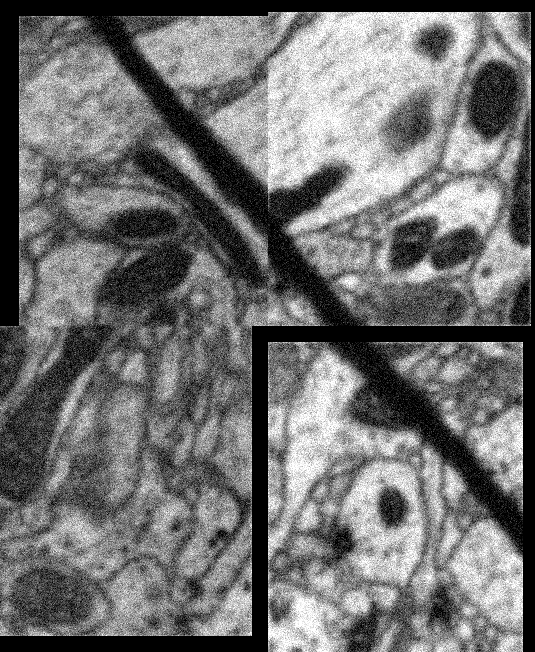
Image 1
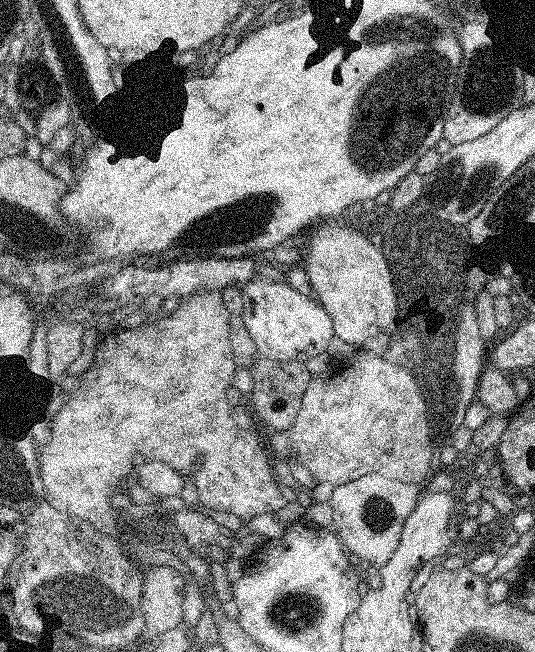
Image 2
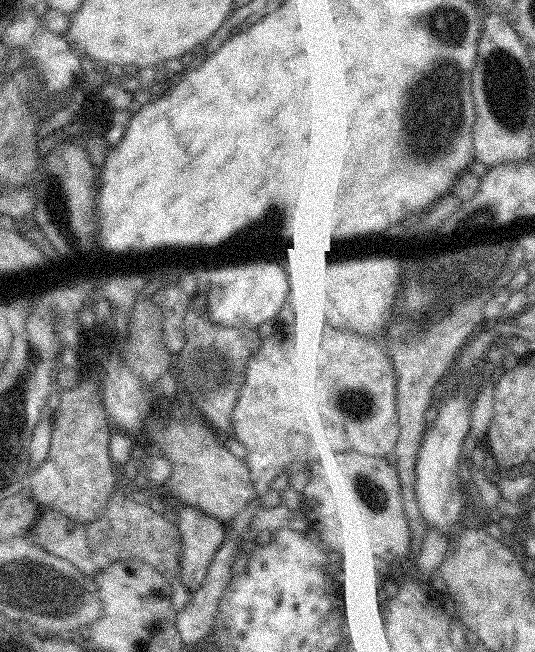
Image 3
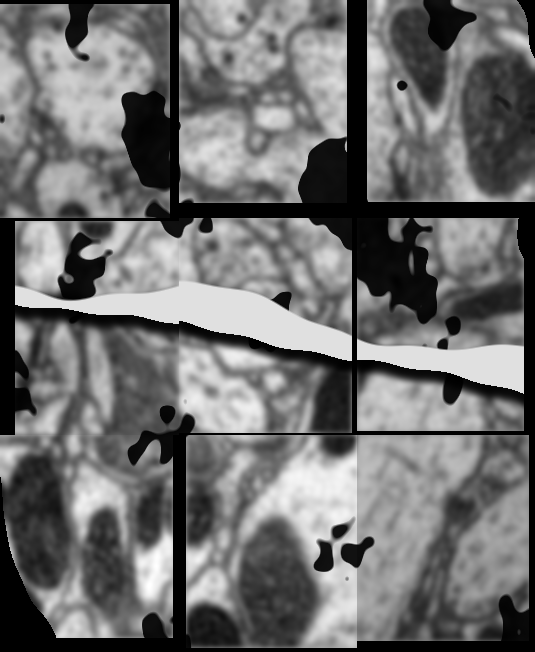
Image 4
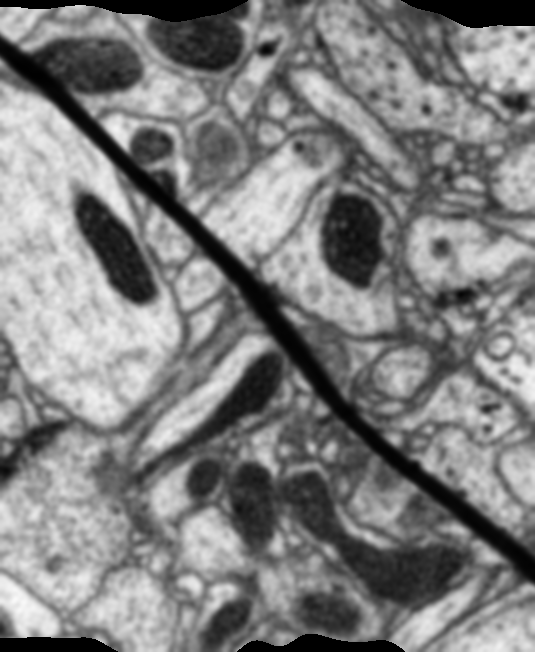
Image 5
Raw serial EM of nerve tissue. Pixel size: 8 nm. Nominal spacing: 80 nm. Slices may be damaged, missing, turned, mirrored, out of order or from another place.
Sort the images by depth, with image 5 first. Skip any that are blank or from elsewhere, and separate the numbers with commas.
5, 1, 3, 4, 2

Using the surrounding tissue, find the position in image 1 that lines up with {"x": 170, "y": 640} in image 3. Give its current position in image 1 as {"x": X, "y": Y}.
{"x": 175, "y": 628}

